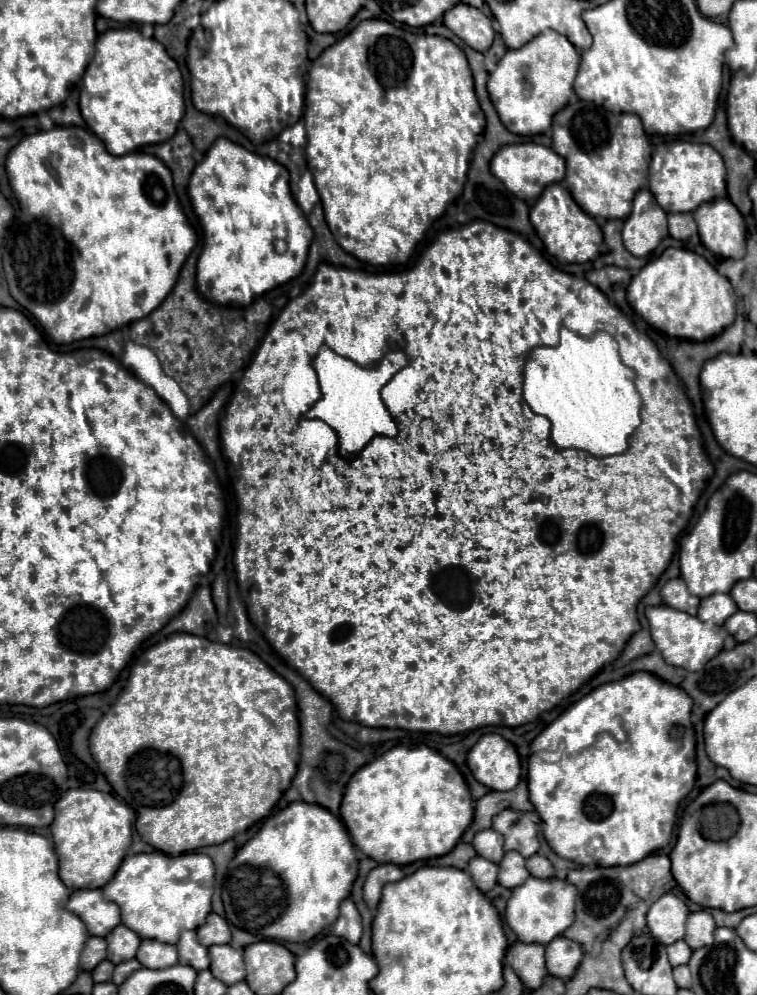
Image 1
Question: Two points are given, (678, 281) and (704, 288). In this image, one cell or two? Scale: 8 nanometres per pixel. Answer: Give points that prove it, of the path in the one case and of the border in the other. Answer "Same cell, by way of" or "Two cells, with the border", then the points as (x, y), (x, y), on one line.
Same cell, by way of (691, 279)

